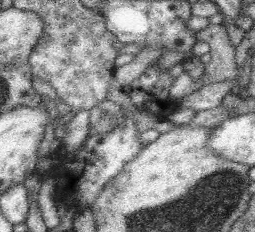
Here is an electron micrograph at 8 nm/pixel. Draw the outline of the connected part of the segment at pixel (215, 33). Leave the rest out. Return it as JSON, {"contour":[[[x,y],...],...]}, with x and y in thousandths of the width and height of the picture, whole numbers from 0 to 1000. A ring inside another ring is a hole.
{"contour":[[[878,103],[820,108],[765,142],[773,181],[804,181],[820,198],[824,263],[800,289],[784,332],[780,384],[812,362],[898,349],[925,319],[918,254],[922,207],[898,185]]]}

